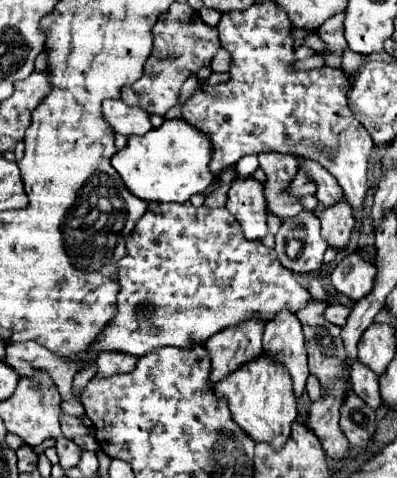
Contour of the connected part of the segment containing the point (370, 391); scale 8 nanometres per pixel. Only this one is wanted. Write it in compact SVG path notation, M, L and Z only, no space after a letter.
M355 361L351 365L351 387L353 391L373 409L381 407L381 397L379 397L379 377L369 371L361 361Z

